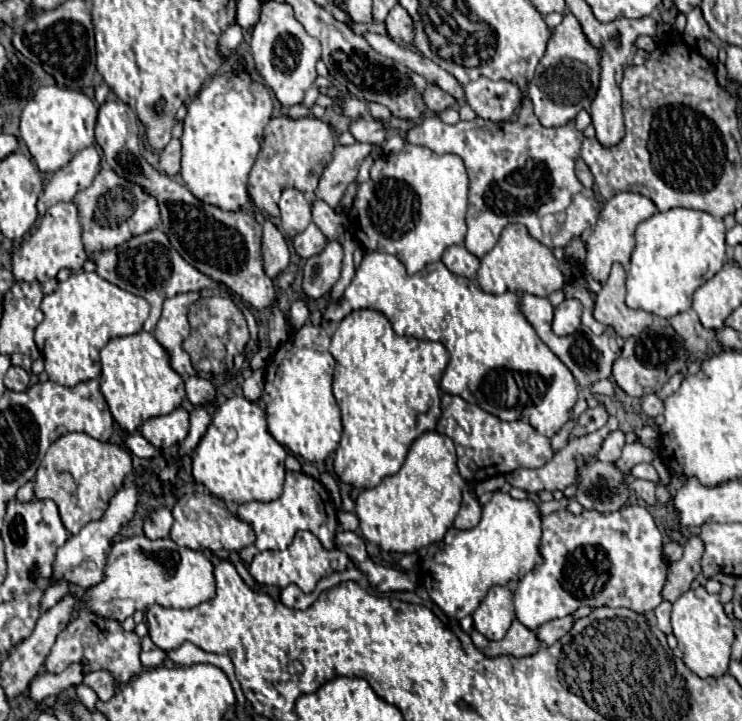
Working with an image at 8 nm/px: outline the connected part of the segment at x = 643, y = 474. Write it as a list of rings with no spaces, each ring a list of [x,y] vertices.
[[[636,464],[632,468],[632,476],[642,478],[642,480],[650,480],[650,482],[658,484],[658,474],[656,474],[656,470],[654,470],[652,464]]]

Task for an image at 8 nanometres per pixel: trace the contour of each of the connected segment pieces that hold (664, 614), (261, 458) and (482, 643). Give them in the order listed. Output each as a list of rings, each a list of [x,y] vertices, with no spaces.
[[[662,602],[654,612],[656,612],[656,618],[658,618],[658,628],[664,632],[664,634],[670,634],[672,632],[672,626],[670,626],[670,610],[672,610],[672,604],[670,602]]]
[[[232,396],[224,404],[220,404],[216,416],[208,426],[208,432],[200,440],[196,448],[196,456],[192,458],[192,476],[196,482],[204,484],[214,496],[226,502],[236,502],[236,504],[244,504],[252,500],[270,502],[276,500],[282,492],[284,472],[286,472],[284,460],[286,460],[286,450],[268,432],[266,412],[256,402],[248,402],[244,396]]]
[[[518,620],[512,622],[508,634],[500,640],[486,640],[480,632],[472,632],[470,634],[476,648],[480,648],[486,656],[498,656],[498,654],[512,654],[512,656],[532,656],[540,650],[540,640],[536,638],[536,632],[526,628],[524,624],[520,624]]]

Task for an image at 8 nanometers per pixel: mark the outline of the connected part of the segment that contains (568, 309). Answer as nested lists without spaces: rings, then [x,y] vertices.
[[[566,298],[556,310],[554,310],[554,322],[552,330],[558,336],[568,336],[580,328],[580,316],[582,316],[582,304],[576,298]]]

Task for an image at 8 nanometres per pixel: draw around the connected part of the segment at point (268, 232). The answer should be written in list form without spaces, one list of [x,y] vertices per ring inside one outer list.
[[[270,220],[264,222],[264,236],[262,236],[262,252],[264,252],[264,270],[270,278],[278,276],[290,264],[290,250],[284,236],[274,228]]]

